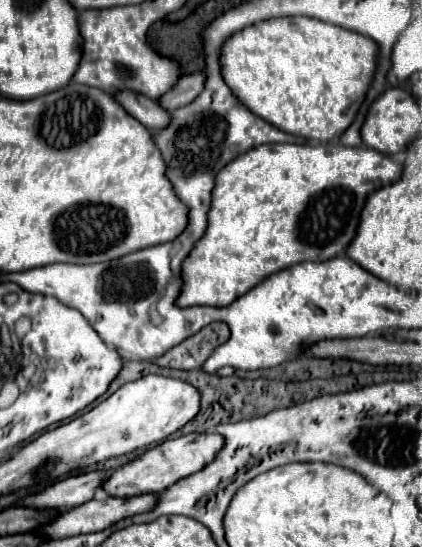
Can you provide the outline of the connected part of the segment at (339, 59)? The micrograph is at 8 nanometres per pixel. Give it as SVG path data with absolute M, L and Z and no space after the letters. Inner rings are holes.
M278 17L250 25L222 47L226 83L252 113L286 133L324 143L336 141L352 125L376 67L378 45L370 37L312 17Z

